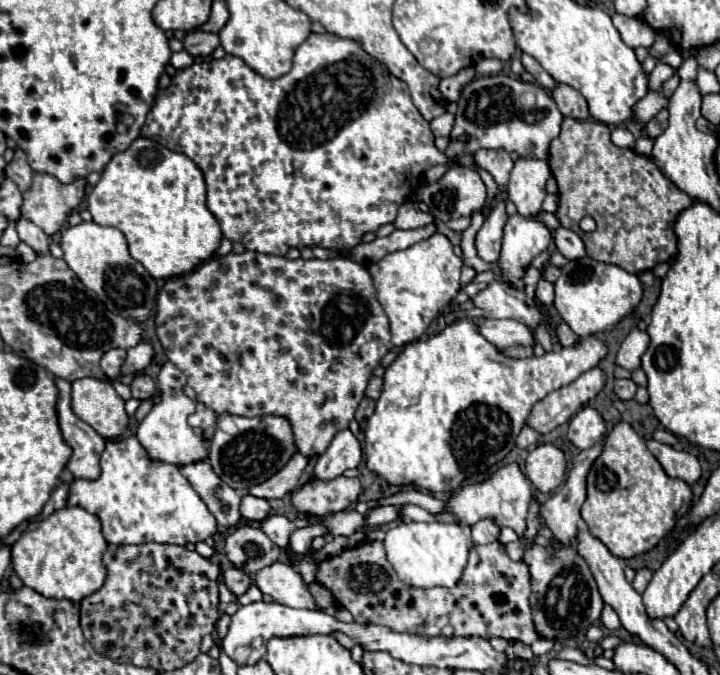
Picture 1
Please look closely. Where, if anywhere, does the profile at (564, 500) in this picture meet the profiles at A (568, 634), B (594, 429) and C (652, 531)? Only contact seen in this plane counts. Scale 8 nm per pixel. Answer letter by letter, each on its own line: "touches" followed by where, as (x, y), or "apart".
A: touches (564, 542)
B: touches (590, 446)
C: touches (586, 482)

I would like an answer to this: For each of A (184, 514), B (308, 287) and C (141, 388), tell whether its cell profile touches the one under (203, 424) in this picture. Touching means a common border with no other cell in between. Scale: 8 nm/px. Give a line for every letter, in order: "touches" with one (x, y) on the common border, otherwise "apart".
A: apart
B: touches (208, 407)
C: apart

